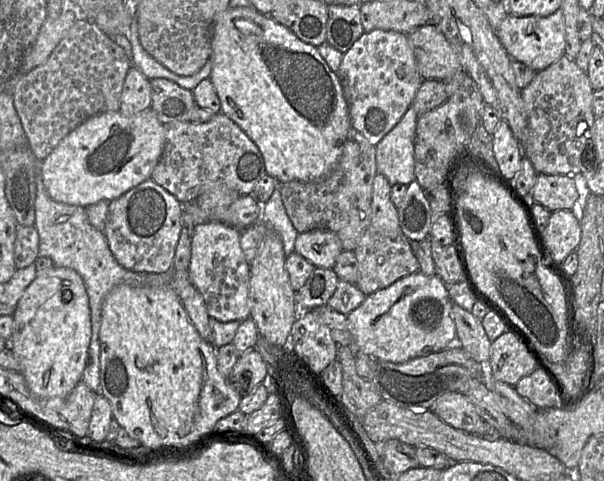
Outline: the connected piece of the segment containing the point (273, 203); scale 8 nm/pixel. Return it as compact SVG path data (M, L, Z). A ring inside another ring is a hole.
M279 184L269 200L262 205L260 221L267 227L268 231L274 231L280 236L285 257L289 256L294 251L298 232L286 213Z

